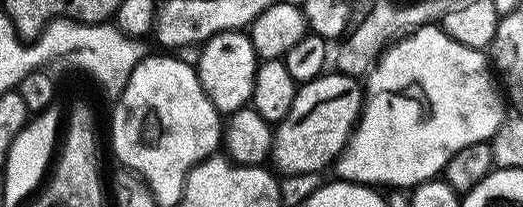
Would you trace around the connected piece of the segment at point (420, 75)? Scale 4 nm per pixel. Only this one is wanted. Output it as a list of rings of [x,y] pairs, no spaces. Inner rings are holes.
[[[421,25],[409,35],[396,40],[396,42],[376,60],[374,66],[371,68],[370,74],[366,79],[366,102],[360,117],[360,122],[357,124],[351,139],[348,140],[347,146],[344,147],[344,151],[334,164],[334,171],[340,174],[337,176],[339,176],[341,180],[349,183],[363,183],[365,185],[389,183],[389,188],[392,189],[411,189],[418,186],[419,183],[426,182],[428,179],[437,178],[437,176],[443,172],[444,168],[447,167],[452,157],[457,155],[459,151],[477,143],[488,143],[489,140],[495,136],[496,132],[504,126],[506,122],[506,114],[504,115],[506,99],[502,94],[501,88],[498,86],[497,80],[494,78],[494,71],[490,66],[489,56],[485,54],[483,50],[467,47],[458,41],[454,41],[454,37],[447,35],[439,26],[428,26],[429,25]]]

